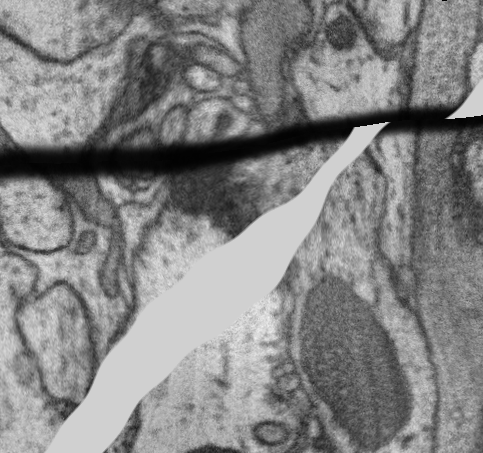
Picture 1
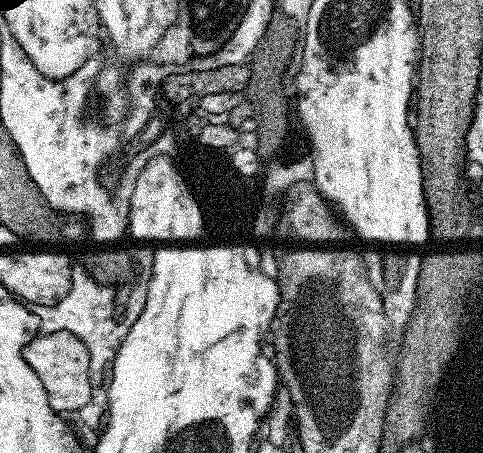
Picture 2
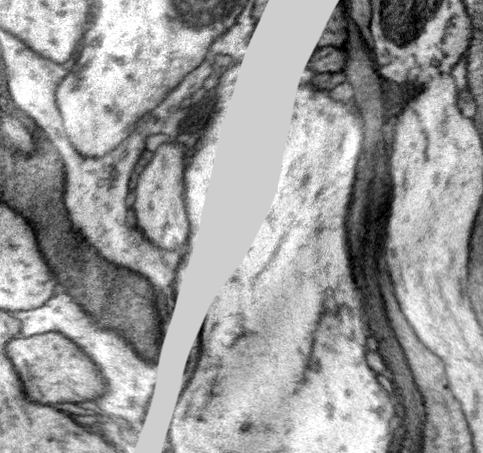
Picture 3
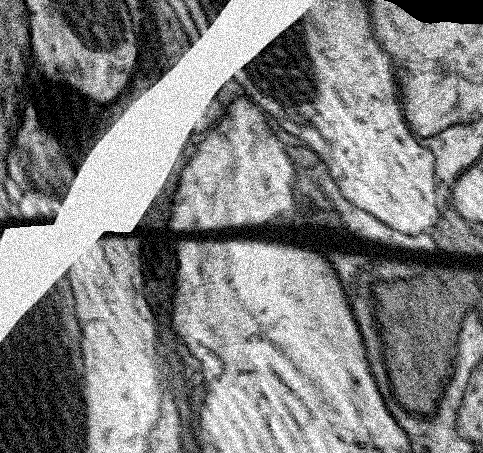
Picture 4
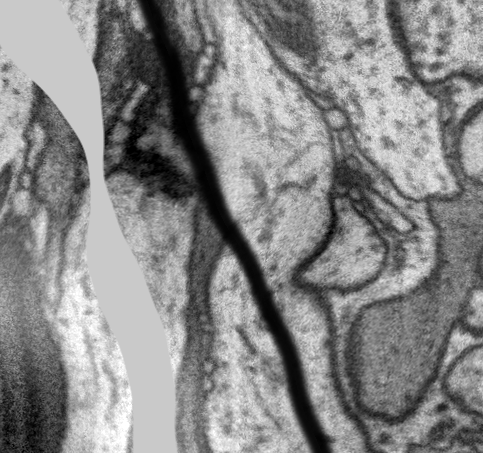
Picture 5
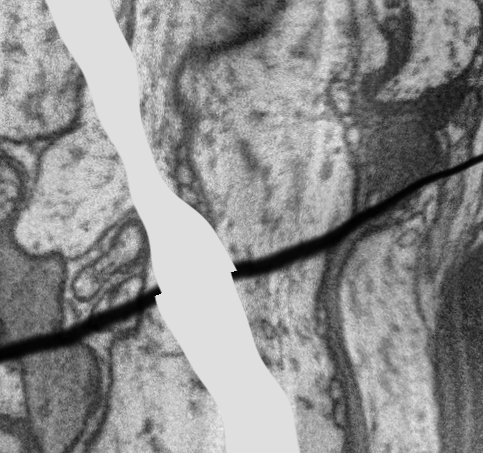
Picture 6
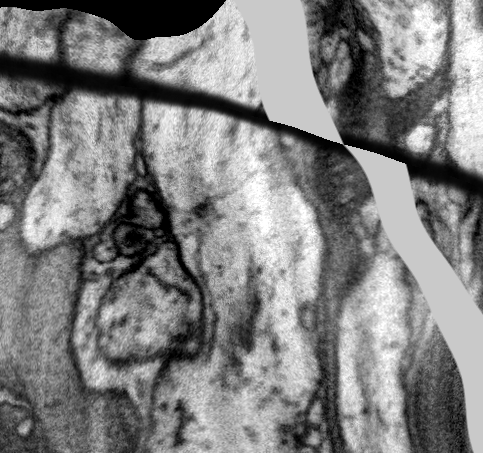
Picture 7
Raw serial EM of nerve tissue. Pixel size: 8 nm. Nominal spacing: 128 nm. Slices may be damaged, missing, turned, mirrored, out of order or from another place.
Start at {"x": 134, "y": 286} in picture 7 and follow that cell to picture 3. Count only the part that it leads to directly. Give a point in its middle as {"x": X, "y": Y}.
{"x": 161, "y": 209}

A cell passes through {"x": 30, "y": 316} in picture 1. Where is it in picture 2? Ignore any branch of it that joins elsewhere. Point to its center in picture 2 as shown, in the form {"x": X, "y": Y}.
{"x": 63, "y": 363}

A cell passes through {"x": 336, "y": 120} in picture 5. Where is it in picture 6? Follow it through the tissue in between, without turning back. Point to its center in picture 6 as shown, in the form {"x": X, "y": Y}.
{"x": 185, "y": 175}

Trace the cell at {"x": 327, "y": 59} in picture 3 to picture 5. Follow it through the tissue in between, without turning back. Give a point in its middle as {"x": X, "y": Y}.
{"x": 205, "y": 60}

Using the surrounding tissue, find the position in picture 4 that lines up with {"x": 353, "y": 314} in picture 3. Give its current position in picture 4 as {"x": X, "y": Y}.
{"x": 198, "y": 335}

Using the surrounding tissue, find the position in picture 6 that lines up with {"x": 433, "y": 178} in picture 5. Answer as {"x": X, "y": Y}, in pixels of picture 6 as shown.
{"x": 53, "y": 224}

